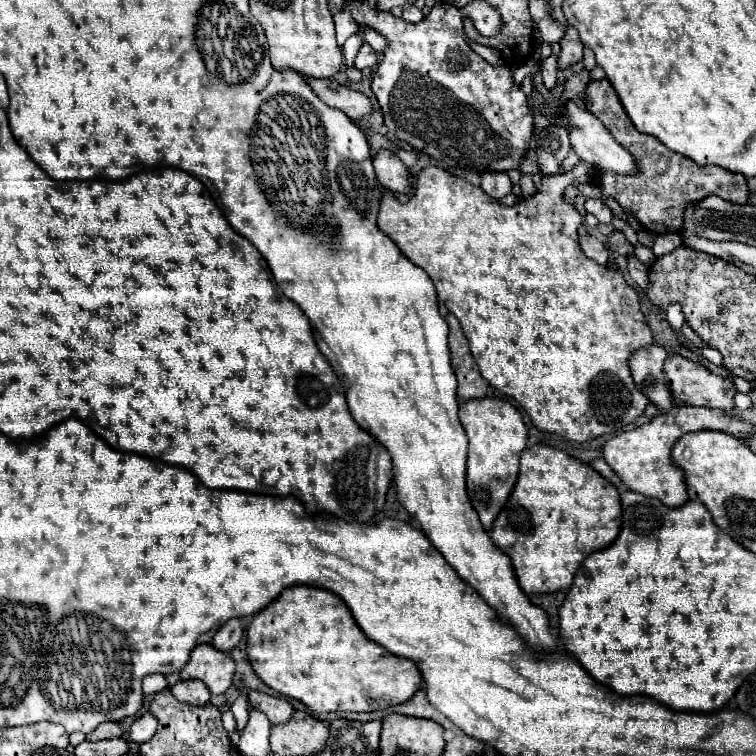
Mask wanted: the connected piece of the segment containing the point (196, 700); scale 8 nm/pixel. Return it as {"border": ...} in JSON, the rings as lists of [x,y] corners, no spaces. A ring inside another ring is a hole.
{"border":[[[180,680],[170,688],[172,696],[192,706],[204,706],[210,702],[210,690],[200,680]]]}

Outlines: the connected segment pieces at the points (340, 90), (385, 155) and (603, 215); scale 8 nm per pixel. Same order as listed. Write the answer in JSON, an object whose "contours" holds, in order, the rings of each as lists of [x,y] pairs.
{"contours":[[[[308,78],[306,82],[314,90],[314,94],[320,96],[320,100],[324,100],[328,106],[334,106],[336,110],[342,110],[344,114],[348,114],[350,120],[360,120],[372,112],[370,100],[362,92],[356,92],[344,84],[338,84],[332,78],[328,78],[328,80]]],[[[380,150],[374,158],[374,170],[378,182],[392,190],[392,192],[402,192],[410,194],[412,184],[410,184],[410,170],[402,164],[402,160],[392,152],[392,150]]],[[[588,198],[588,200],[586,200],[586,204],[584,204],[584,210],[586,210],[588,214],[594,214],[594,216],[598,218],[598,222],[608,224],[608,222],[612,220],[612,212],[610,212],[610,208],[608,208],[602,200]]]]}

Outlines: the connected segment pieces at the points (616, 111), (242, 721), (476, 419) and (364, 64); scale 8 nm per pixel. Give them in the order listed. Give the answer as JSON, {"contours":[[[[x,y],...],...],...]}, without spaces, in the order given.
{"contours":[[[[590,80],[584,92],[584,102],[588,112],[600,118],[606,128],[610,128],[612,136],[618,144],[622,144],[636,160],[638,172],[632,176],[622,176],[612,171],[599,171],[599,178],[592,182],[600,188],[600,192],[608,198],[614,198],[626,214],[636,216],[636,220],[654,234],[678,234],[680,224],[684,224],[684,208],[692,202],[704,200],[704,196],[720,196],[732,204],[748,204],[750,190],[746,186],[746,178],[742,174],[732,174],[720,166],[698,166],[690,158],[684,158],[672,150],[668,150],[660,140],[640,134],[632,120],[626,116],[626,110],[612,88],[612,84],[602,80]]],[[[242,688],[242,692],[240,692],[240,696],[238,696],[238,700],[230,706],[230,710],[234,712],[234,718],[236,718],[236,722],[238,722],[238,726],[236,726],[236,730],[242,734],[242,730],[246,728],[246,724],[248,724],[248,692]]],[[[484,398],[470,400],[460,406],[460,422],[468,436],[468,458],[466,458],[466,490],[470,504],[478,512],[484,530],[490,530],[500,508],[504,508],[516,480],[518,480],[518,458],[526,448],[528,432],[522,414],[506,400]]],[[[362,44],[362,46],[360,46],[360,50],[358,50],[358,54],[356,54],[354,66],[356,66],[358,70],[364,70],[364,68],[372,68],[376,62],[378,62],[376,52],[374,52],[368,44]]]]}

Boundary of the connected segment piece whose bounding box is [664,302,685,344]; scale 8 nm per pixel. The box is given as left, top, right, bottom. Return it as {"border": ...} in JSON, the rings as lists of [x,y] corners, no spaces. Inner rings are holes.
{"border":[[[672,302],[672,304],[668,304],[668,308],[666,308],[664,312],[667,322],[669,323],[673,331],[676,332],[678,341],[680,341],[681,344],[684,344],[679,335],[679,331],[681,330],[681,327],[685,322],[685,317],[682,312],[682,308],[680,308],[680,304]]]}

